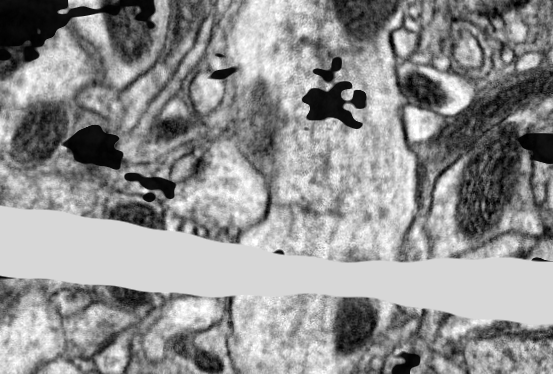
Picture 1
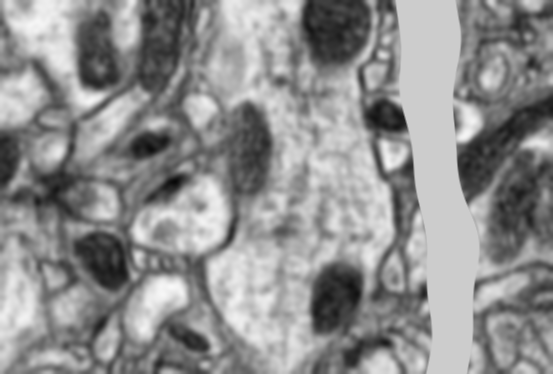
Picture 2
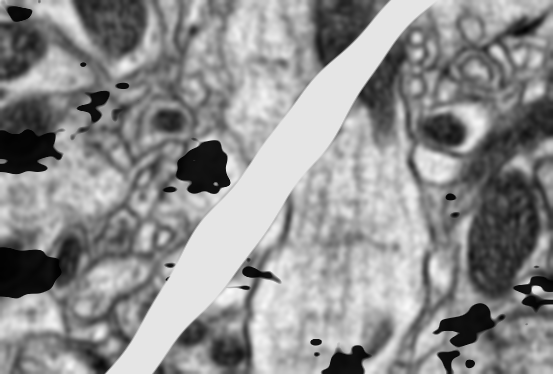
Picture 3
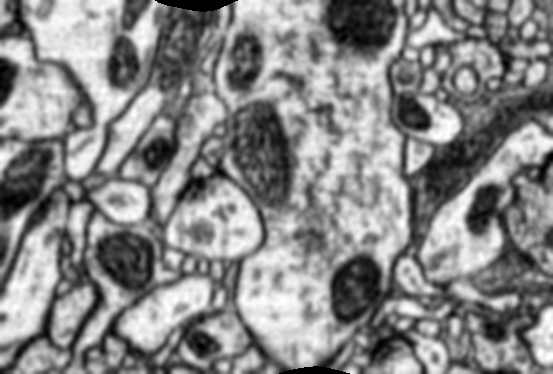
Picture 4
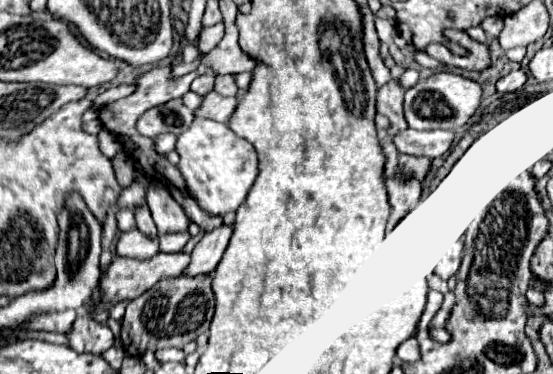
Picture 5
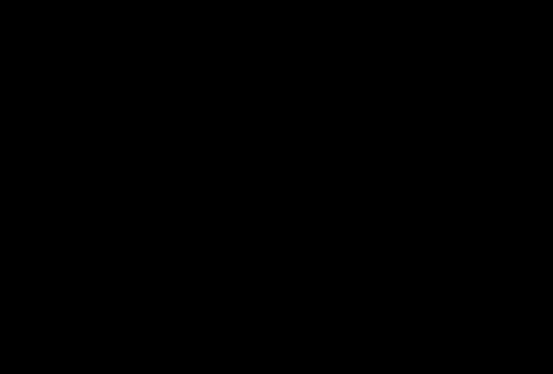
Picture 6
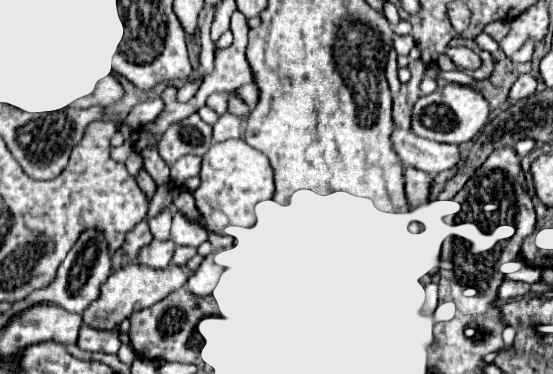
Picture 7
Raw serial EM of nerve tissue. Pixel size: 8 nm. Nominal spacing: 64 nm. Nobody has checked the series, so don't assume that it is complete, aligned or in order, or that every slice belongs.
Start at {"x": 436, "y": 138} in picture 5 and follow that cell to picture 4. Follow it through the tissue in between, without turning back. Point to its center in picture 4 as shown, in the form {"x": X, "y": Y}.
{"x": 418, "y": 155}

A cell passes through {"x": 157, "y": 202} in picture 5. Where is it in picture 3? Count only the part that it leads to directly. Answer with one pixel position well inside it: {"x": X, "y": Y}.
{"x": 176, "y": 224}

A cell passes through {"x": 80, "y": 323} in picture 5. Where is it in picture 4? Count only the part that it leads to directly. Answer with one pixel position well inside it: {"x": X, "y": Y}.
{"x": 115, "y": 350}

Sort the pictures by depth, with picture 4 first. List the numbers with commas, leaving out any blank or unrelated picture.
4, 2, 1, 3, 7, 5

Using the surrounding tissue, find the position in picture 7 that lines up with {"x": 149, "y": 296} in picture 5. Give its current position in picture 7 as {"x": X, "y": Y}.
{"x": 162, "y": 307}

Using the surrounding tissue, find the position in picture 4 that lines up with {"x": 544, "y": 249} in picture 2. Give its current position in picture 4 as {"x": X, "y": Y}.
{"x": 513, "y": 249}

